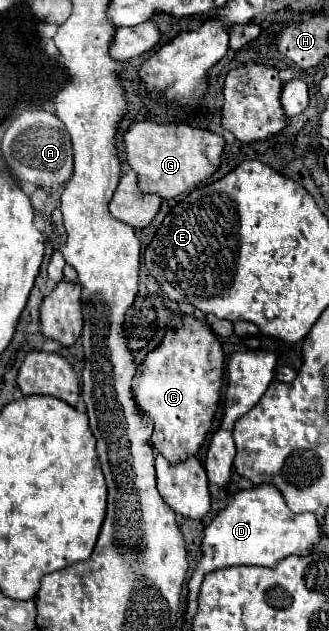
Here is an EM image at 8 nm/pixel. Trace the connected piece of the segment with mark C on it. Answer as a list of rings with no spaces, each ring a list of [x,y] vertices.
[[[175,315],[173,331],[145,357],[133,377],[135,399],[145,409],[145,415],[155,421],[151,437],[155,453],[179,463],[199,451],[219,403],[223,363],[223,349],[207,321],[195,315]]]

